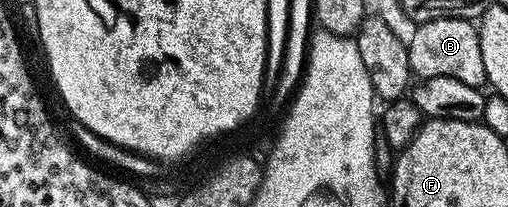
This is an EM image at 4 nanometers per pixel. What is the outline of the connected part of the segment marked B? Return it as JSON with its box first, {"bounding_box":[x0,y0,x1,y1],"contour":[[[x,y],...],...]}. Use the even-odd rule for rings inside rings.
{"bounding_box":[408,19,487,89],"contour":[[[433,19],[417,24],[416,33],[408,47],[410,70],[419,80],[428,77],[456,77],[464,85],[479,89],[487,86],[484,57],[480,53],[477,26],[468,19]]]}

